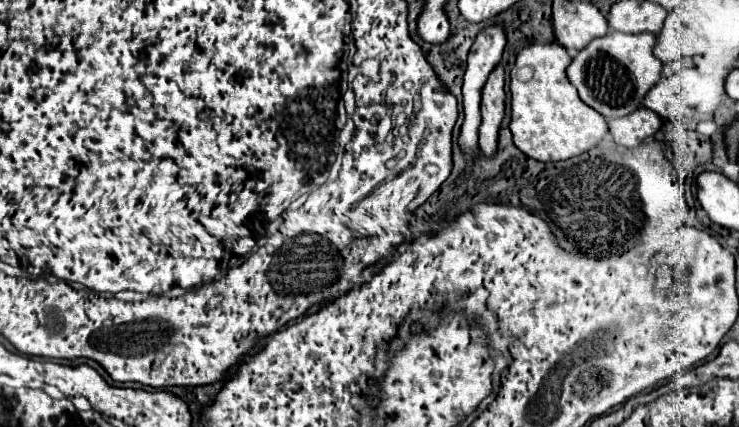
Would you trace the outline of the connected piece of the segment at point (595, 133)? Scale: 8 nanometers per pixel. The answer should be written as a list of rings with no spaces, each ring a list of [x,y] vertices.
[[[530,44],[526,46],[510,73],[512,116],[510,132],[514,144],[528,156],[540,162],[558,162],[594,148],[606,134],[606,118],[586,106],[576,88],[566,76],[570,56],[560,44]]]

